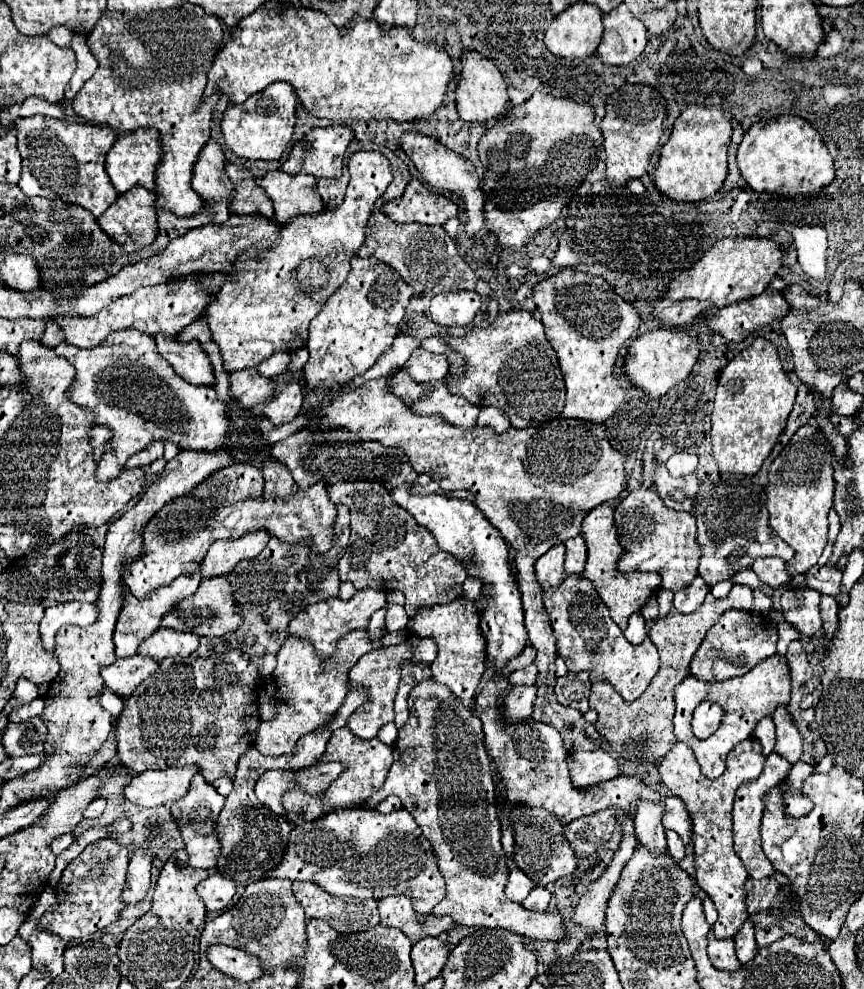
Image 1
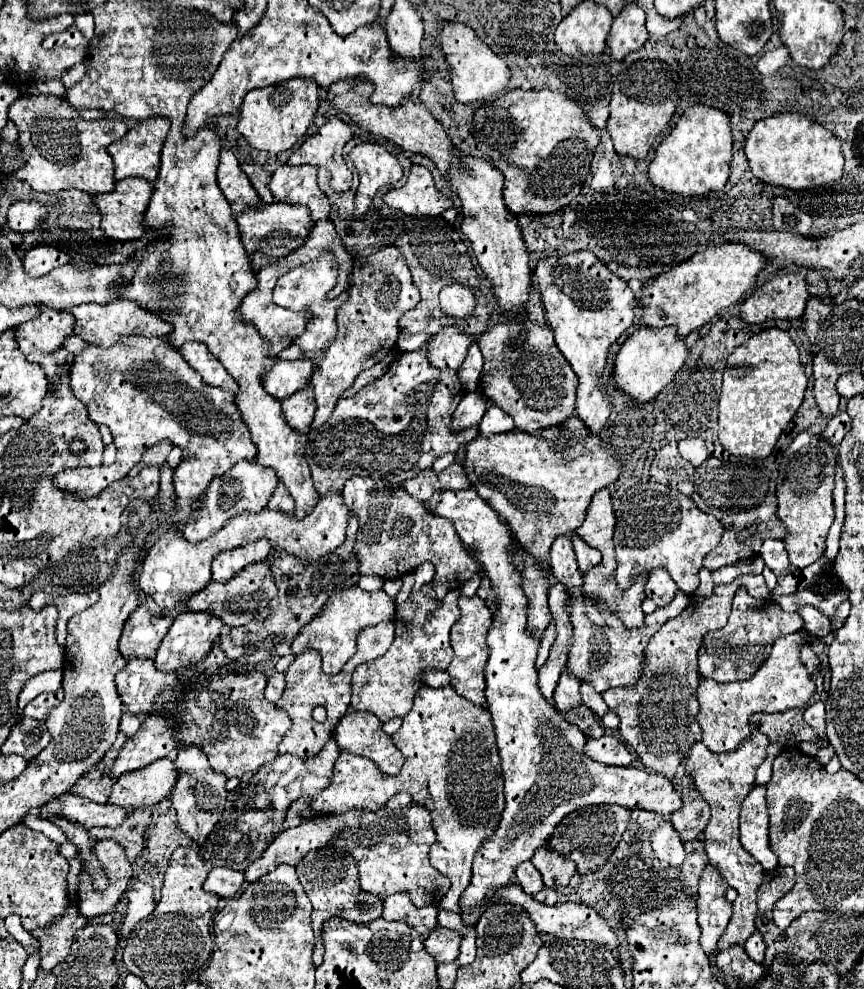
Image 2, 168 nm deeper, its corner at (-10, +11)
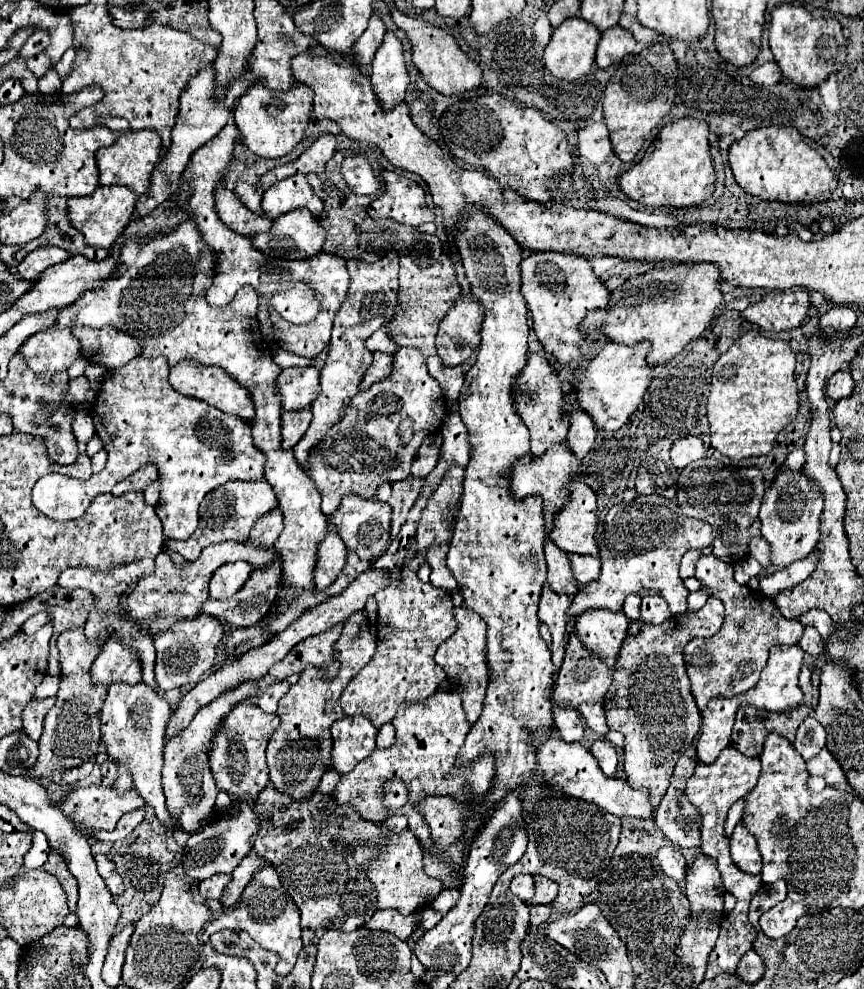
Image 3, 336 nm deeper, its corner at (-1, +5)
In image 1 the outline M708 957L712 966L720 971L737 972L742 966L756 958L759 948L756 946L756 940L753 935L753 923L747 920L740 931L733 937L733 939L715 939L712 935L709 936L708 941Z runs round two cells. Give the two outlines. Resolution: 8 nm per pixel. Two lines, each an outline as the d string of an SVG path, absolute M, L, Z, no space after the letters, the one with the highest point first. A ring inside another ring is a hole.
M749 920L744 922L744 926L740 928L740 931L738 931L733 939L736 954L742 966L756 958L759 948L756 946L756 940L753 935L753 923L749 922Z
M710 935L707 950L712 966L720 971L737 972L742 967L735 951L734 939L721 940Z

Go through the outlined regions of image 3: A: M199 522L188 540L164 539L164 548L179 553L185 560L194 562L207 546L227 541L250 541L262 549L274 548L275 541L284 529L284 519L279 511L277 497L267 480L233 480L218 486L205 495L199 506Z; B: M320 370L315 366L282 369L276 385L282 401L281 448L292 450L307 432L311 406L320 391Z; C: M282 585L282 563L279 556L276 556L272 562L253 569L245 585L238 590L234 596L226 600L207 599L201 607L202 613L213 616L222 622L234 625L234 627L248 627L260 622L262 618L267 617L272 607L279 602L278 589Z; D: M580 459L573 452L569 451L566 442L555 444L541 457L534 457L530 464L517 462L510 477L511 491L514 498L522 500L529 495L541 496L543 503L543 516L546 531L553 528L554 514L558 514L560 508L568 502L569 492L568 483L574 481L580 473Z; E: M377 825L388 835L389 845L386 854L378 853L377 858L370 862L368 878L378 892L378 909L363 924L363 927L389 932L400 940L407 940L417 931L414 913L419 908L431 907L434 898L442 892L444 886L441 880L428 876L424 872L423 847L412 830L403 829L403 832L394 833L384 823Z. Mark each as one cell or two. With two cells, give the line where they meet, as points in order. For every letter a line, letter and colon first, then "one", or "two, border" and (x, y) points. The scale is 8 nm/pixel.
A: two, border (277, 507), (264, 513), (256, 520), (249, 532), (249, 540)
B: two, border (310, 409), (296, 410), (283, 410)
C: one
D: one
E: two, border (378, 909), (393, 907), (404, 915), (413, 915)

